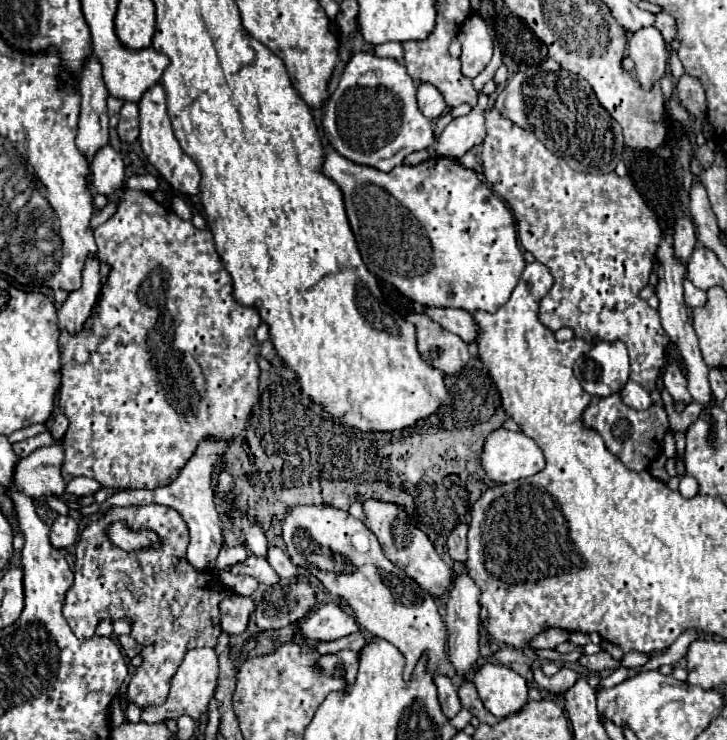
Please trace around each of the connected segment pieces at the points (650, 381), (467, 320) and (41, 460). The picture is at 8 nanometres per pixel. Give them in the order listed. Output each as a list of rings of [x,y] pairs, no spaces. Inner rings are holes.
[[[485,110],[485,126],[489,138],[482,143],[483,176],[491,190],[507,202],[519,220],[517,236],[521,246],[531,252],[537,262],[545,264],[553,276],[551,290],[539,302],[541,324],[553,332],[571,328],[575,338],[583,340],[591,340],[593,336],[599,340],[621,340],[629,350],[629,379],[641,384],[645,390],[653,390],[665,364],[665,330],[661,328],[657,309],[639,298],[639,292],[649,280],[655,250],[661,242],[657,216],[635,190],[629,176],[619,178],[615,172],[599,176],[575,172],[563,158],[547,150],[531,130],[519,128],[497,110]]]
[[[445,308],[445,310],[425,310],[429,314],[429,318],[433,318],[435,322],[439,322],[445,330],[457,334],[463,342],[477,342],[479,334],[481,334],[481,328],[479,324],[475,322],[473,314],[465,312],[465,310],[457,310],[457,308]]]
[[[55,440],[51,446],[43,446],[21,458],[13,476],[13,488],[27,496],[41,500],[45,496],[63,496],[65,482],[61,478],[63,442]]]

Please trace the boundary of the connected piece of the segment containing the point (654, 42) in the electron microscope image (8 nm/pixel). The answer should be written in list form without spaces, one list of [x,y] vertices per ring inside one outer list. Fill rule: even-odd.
[[[655,26],[641,28],[631,34],[631,44],[627,44],[627,54],[631,46],[631,60],[635,62],[637,80],[641,86],[649,88],[655,80],[659,80],[669,62],[669,50],[661,32]]]

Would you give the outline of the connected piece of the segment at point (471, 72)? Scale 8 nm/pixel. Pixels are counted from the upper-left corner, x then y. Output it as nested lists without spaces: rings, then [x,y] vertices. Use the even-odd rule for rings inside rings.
[[[479,16],[469,18],[469,22],[463,24],[463,28],[459,30],[459,42],[463,46],[463,74],[467,78],[475,78],[493,56],[493,38],[487,24]]]

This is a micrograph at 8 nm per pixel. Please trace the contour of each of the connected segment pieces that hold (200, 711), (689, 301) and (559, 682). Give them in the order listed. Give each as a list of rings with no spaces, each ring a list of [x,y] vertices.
[[[195,648],[185,654],[177,674],[173,676],[171,682],[171,692],[165,704],[161,706],[151,706],[141,712],[141,722],[147,724],[157,724],[163,720],[177,720],[181,716],[191,716],[197,724],[201,722],[201,716],[209,712],[209,702],[215,696],[217,690],[217,676],[219,676],[219,666],[217,666],[217,654],[213,648]]]
[[[687,278],[683,280],[683,288],[685,288],[685,304],[689,308],[697,308],[697,306],[703,306],[705,304],[705,300],[707,300],[705,292],[699,290],[699,288],[695,288]]]
[[[535,668],[535,670],[531,670],[533,672],[533,678],[535,678],[535,682],[537,682],[537,686],[539,688],[543,688],[543,690],[547,690],[547,692],[555,692],[555,694],[563,694],[563,692],[567,692],[578,679],[583,678],[583,674],[581,672],[575,672],[575,670],[569,670],[569,668],[561,668],[555,676],[545,676],[543,672],[541,672],[541,668]]]

